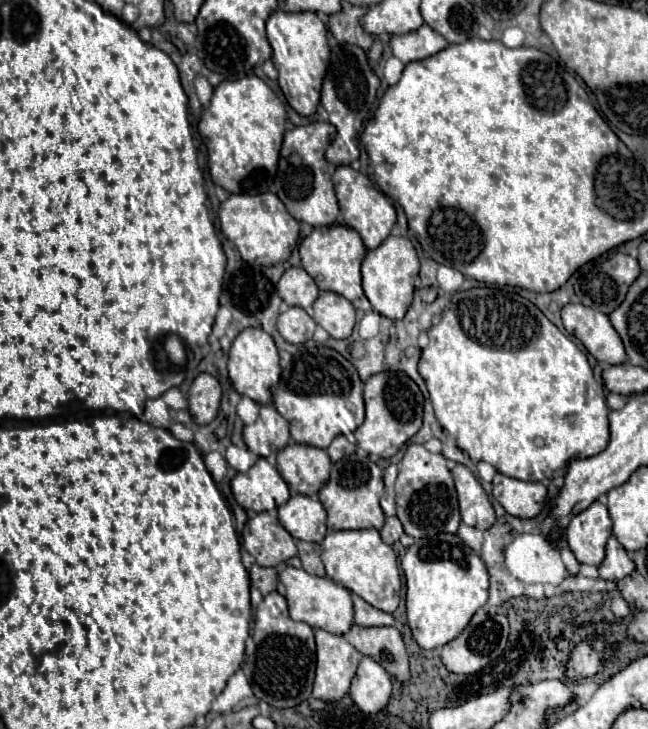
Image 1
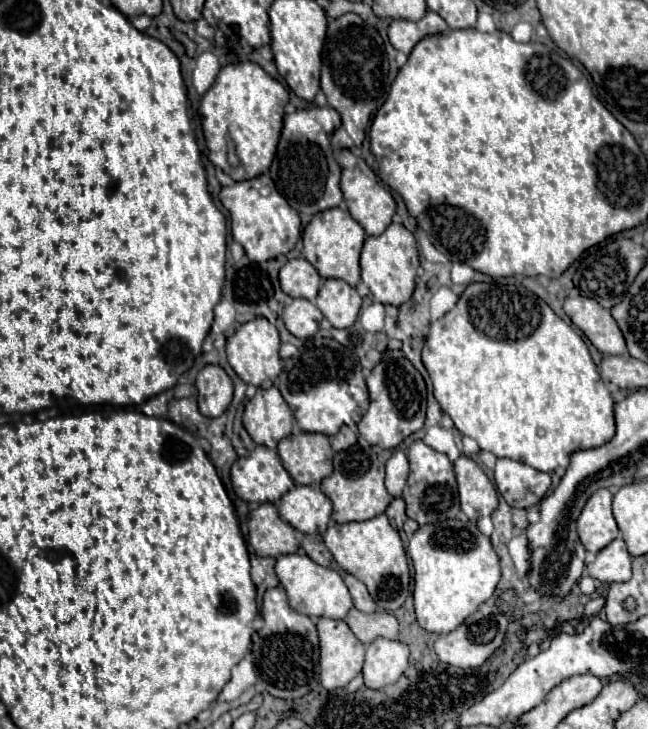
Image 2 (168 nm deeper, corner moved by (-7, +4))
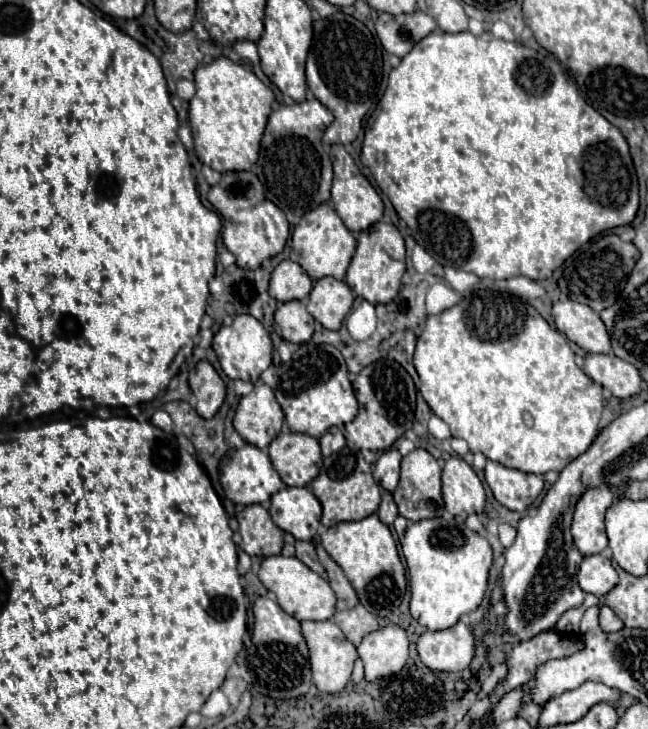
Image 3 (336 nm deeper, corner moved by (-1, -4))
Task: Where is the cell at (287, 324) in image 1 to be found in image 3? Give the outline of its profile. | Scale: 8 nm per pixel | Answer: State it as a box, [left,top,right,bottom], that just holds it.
[275,300,315,344]

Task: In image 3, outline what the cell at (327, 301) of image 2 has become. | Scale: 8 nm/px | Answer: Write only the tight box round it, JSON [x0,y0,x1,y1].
[307,276,353,330]

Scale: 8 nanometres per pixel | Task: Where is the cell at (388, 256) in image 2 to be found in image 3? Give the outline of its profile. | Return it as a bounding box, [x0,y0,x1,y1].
[345,222,405,304]

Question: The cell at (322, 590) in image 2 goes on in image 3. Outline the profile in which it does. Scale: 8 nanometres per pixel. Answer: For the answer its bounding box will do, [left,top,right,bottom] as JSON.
[259,556,337,620]

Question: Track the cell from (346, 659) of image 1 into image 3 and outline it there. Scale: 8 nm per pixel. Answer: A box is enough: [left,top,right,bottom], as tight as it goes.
[301,620,357,694]

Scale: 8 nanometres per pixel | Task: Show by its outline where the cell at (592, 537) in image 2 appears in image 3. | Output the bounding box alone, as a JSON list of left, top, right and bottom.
[571,486,613,556]

